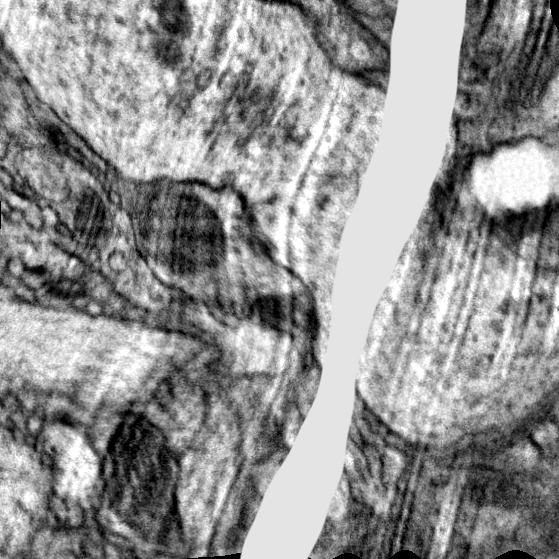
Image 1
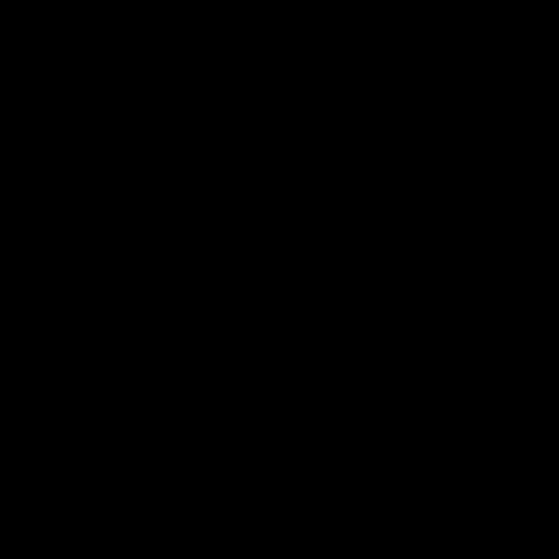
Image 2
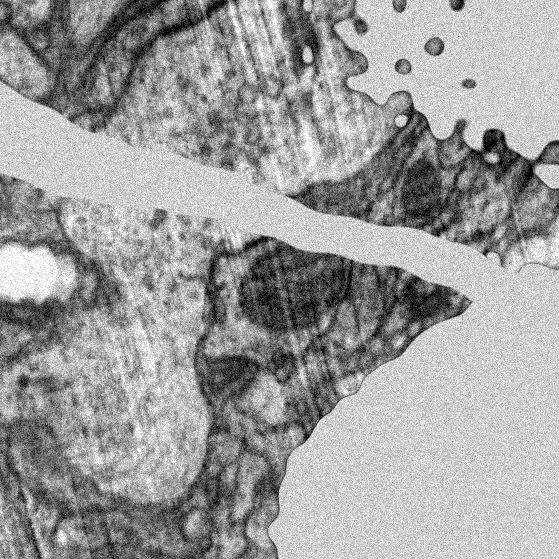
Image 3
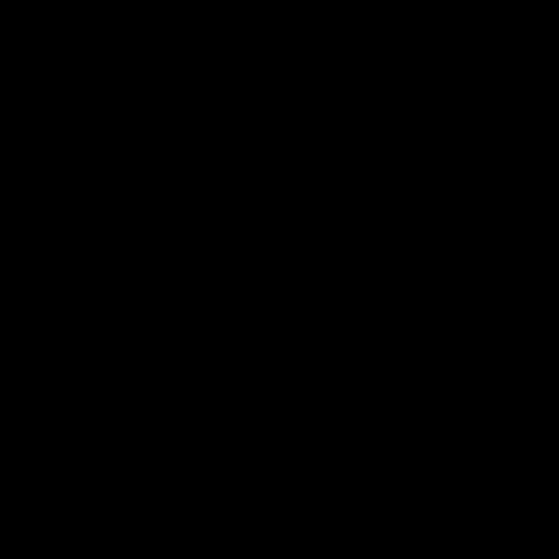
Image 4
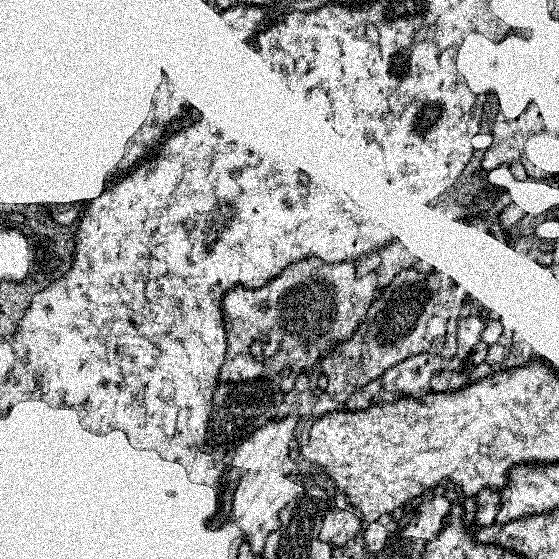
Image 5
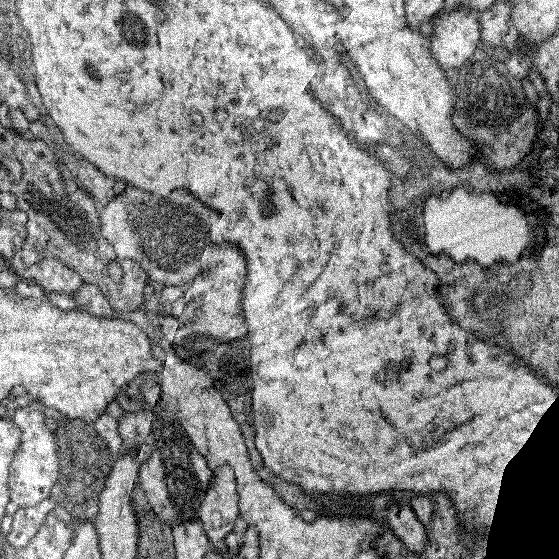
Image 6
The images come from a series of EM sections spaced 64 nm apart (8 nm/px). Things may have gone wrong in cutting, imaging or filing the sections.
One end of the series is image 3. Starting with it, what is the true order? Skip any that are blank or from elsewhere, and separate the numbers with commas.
3, 1, 6, 5

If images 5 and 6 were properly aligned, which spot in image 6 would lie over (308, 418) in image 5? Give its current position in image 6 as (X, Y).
(161, 336)

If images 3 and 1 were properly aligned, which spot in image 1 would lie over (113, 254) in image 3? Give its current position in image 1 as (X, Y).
(350, 164)

